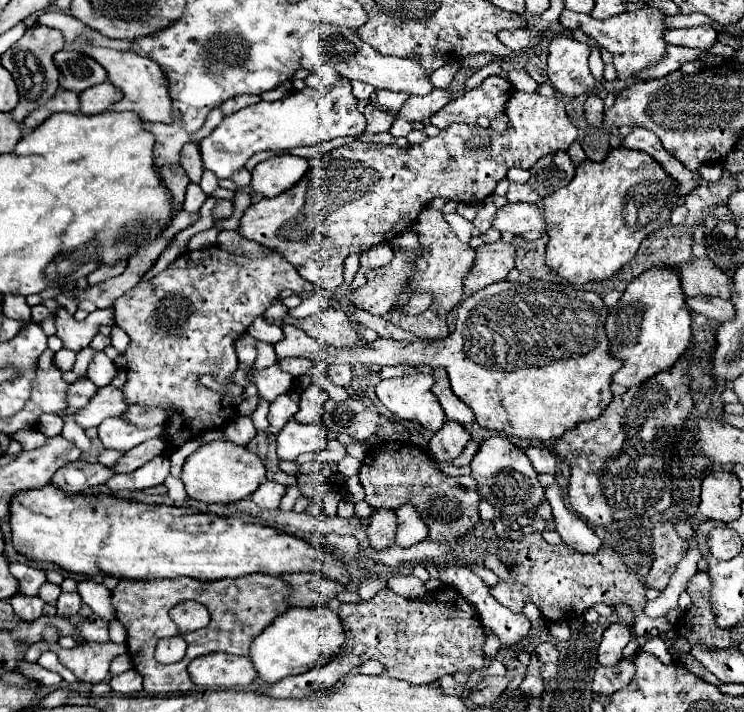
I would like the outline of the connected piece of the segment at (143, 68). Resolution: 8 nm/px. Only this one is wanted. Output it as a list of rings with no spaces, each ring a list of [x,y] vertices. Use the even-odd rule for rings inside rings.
[[[86,35],[76,37],[74,49],[80,51],[82,55],[88,55],[96,63],[100,63],[108,73],[108,81],[112,85],[120,87],[124,97],[114,104],[110,111],[136,111],[142,115],[144,121],[152,121],[152,123],[172,123],[174,121],[172,99],[170,99],[170,91],[168,91],[168,79],[166,79],[164,69],[156,61],[152,63],[152,59],[136,55],[132,51],[116,51],[116,49],[96,47],[90,43],[90,39]],[[150,107],[152,107],[152,113],[150,113]]]

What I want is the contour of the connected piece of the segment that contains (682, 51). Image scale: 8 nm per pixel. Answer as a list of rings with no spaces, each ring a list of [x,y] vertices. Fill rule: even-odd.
[[[670,45],[668,47],[668,55],[666,61],[660,63],[658,67],[648,67],[648,71],[644,71],[644,75],[640,75],[640,79],[654,79],[654,77],[662,77],[668,75],[676,69],[680,69],[684,63],[700,59],[702,55],[706,55],[708,49],[690,49],[690,47],[680,47],[680,45]]]

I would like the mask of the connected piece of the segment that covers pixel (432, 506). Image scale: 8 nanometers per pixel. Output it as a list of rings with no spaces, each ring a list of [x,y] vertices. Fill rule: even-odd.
[[[408,441],[374,445],[362,461],[360,483],[366,491],[366,503],[374,509],[398,509],[404,503],[416,505],[430,527],[430,539],[438,543],[466,533],[478,519],[478,491],[458,485],[438,469],[430,453]]]

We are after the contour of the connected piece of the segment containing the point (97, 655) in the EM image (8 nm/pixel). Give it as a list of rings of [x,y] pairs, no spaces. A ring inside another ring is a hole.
[[[50,635],[46,637],[46,643],[50,645],[50,651],[56,651],[60,663],[68,667],[80,683],[102,683],[108,675],[108,667],[112,657],[120,655],[126,651],[126,645],[116,645],[116,643],[84,643],[72,649],[62,649],[56,643],[56,637]]]

